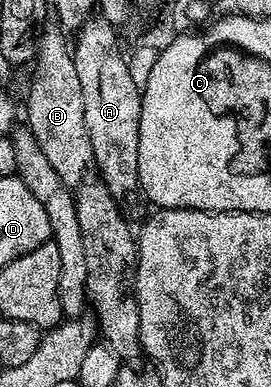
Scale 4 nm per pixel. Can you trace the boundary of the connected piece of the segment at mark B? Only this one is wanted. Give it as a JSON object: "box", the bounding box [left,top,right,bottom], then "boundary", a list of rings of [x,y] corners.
{"box":[26,26,95,189],"boundary":[[[44,26],[39,36],[39,48],[35,50],[34,67],[35,80],[27,95],[26,126],[33,133],[37,145],[41,145],[41,153],[45,153],[64,187],[74,189],[88,178],[90,171],[87,170],[92,170],[95,158],[89,129],[85,129],[81,77],[77,77],[77,65],[68,36],[58,26]]]}

